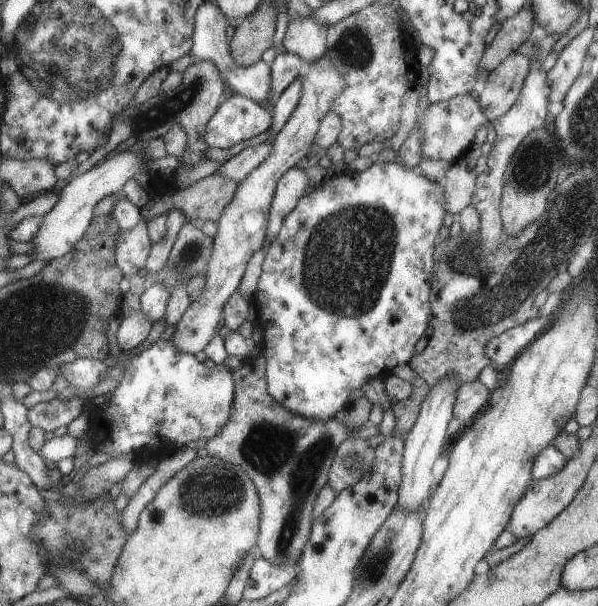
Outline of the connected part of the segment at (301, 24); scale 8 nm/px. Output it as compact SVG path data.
M313 16L295 18L289 22L282 45L285 50L299 55L305 63L317 62L326 54L329 26L319 26Z

